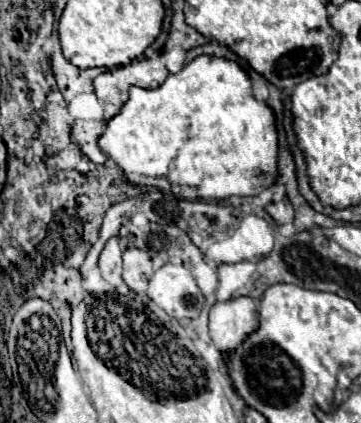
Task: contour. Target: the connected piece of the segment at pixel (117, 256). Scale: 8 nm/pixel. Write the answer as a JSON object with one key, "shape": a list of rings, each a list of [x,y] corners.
{"shape":[[[117,237],[107,241],[107,245],[99,257],[99,269],[107,283],[117,285],[119,281],[123,281],[121,279],[121,249],[119,249]]]}

